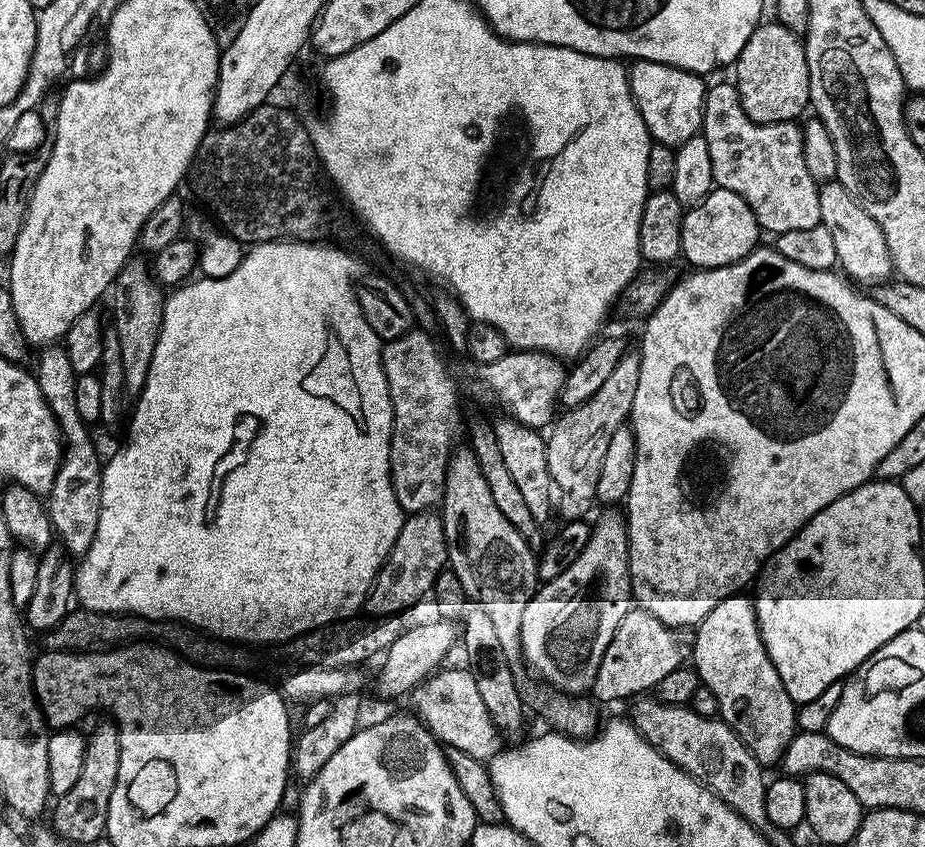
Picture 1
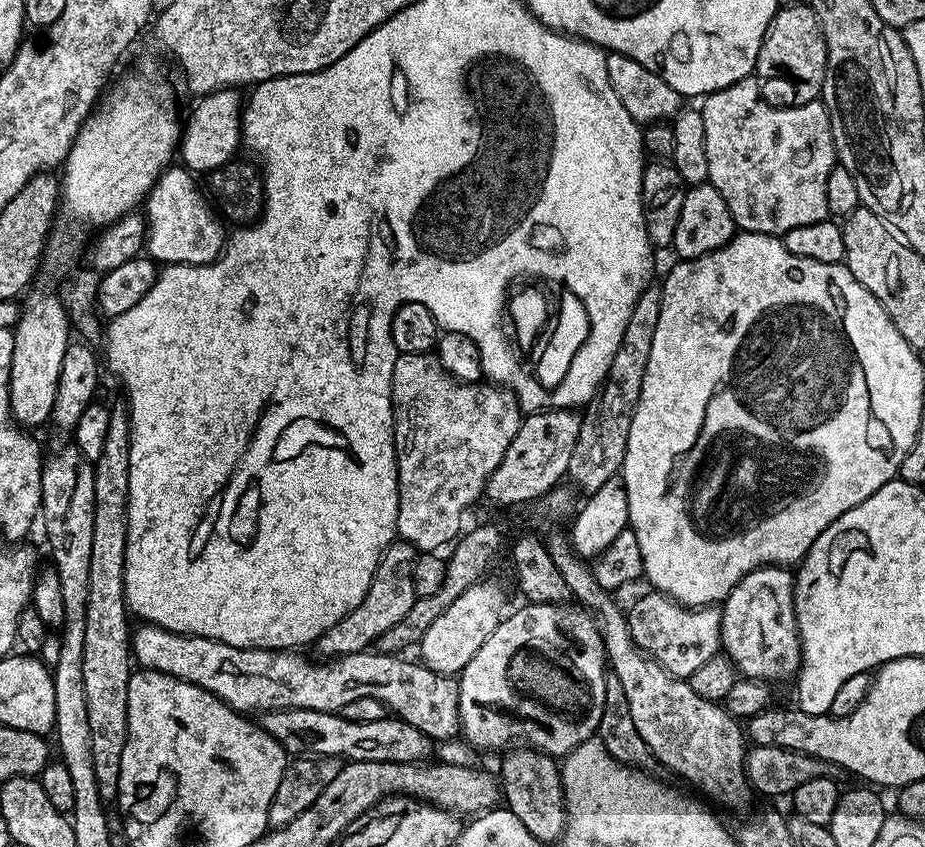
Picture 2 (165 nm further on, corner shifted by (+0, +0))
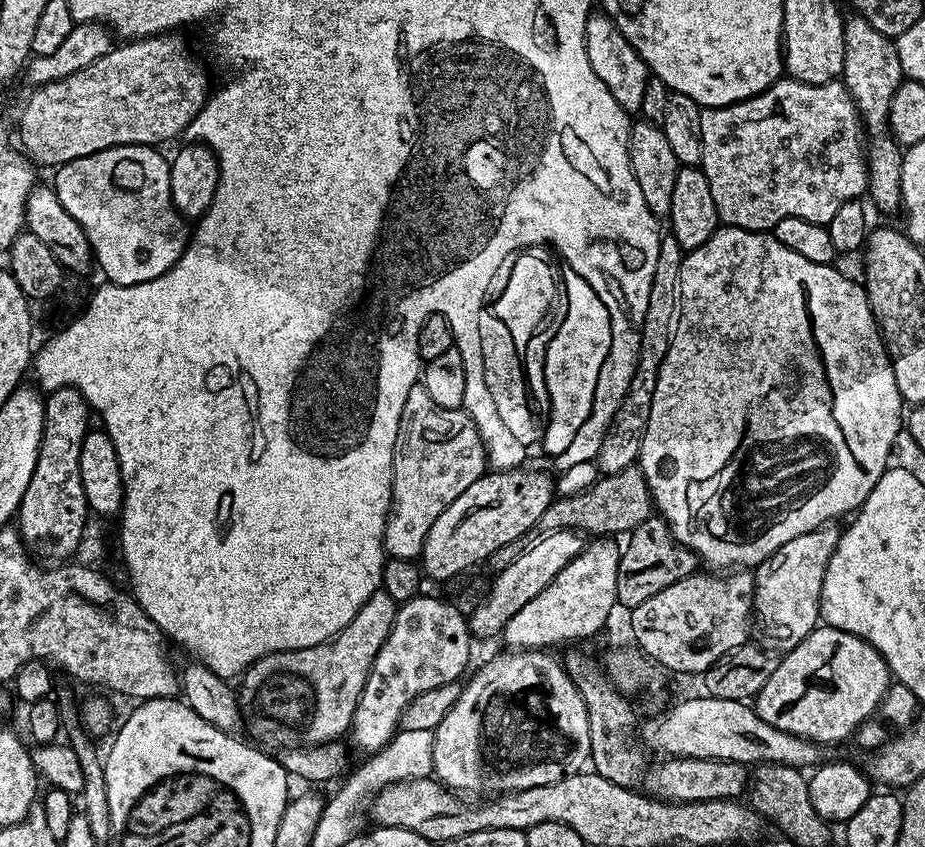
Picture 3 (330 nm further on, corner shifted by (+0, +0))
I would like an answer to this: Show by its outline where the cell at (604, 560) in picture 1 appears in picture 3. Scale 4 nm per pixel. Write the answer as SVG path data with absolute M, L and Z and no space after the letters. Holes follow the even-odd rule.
M504 650L501 656L488 660L476 673L471 673L472 681L465 683L461 696L450 707L449 713L442 718L442 722L434 731L434 762L432 770L435 779L439 780L446 788L451 788L457 793L464 792L496 792L492 794L507 794L521 792L534 786L546 786L550 782L558 782L570 774L581 771L589 763L591 754L590 746L590 718L579 693L578 686L568 677L567 670L559 659L552 657L548 650Z

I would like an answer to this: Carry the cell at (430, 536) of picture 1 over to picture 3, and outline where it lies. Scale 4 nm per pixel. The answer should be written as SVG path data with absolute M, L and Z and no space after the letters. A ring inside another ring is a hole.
M377 590L373 596L368 597L366 603L358 610L358 614L352 616L351 622L344 625L344 629L337 632L331 640L321 640L318 646L309 648L274 650L269 656L263 656L245 668L238 680L238 699L240 715L246 721L246 728L248 724L256 739L273 744L276 750L285 747L284 728L300 736L299 743L304 746L330 744L337 741L343 732L345 735L352 727L352 715L366 686L370 666L378 650L382 650L386 638L390 638L397 607L396 600L390 598L390 594Z

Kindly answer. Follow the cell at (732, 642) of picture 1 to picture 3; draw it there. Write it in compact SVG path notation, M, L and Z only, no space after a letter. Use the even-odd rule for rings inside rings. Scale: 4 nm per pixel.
M839 523L823 524L810 530L810 534L798 534L798 538L790 538L786 546L774 550L770 558L755 565L756 589L752 595L752 618L754 636L760 647L773 654L783 654L794 650L794 646L798 646L806 634L817 628L826 566L838 546L841 533Z

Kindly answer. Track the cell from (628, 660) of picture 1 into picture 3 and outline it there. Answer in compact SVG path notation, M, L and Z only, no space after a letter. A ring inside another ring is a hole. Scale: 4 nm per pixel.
M729 571L725 580L720 574L700 575L687 576L666 590L658 590L654 598L646 598L630 612L635 647L668 672L707 672L726 653L749 643L754 628L752 595L756 582L751 571Z

